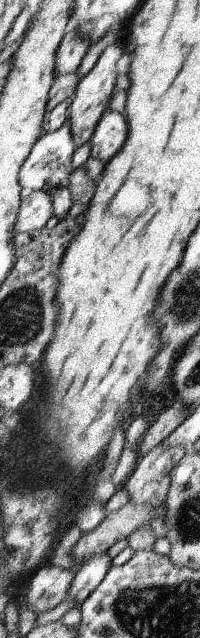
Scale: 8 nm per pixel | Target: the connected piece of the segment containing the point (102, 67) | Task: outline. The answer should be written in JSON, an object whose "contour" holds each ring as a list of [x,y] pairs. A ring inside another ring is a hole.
{"contour":[[[110,45],[100,55],[94,67],[87,75],[80,80],[80,85],[75,97],[72,99],[71,122],[72,131],[75,135],[79,147],[93,141],[95,131],[99,127],[100,120],[106,115],[111,101],[114,100],[115,93],[118,91],[118,61],[124,57],[124,49]]]}

